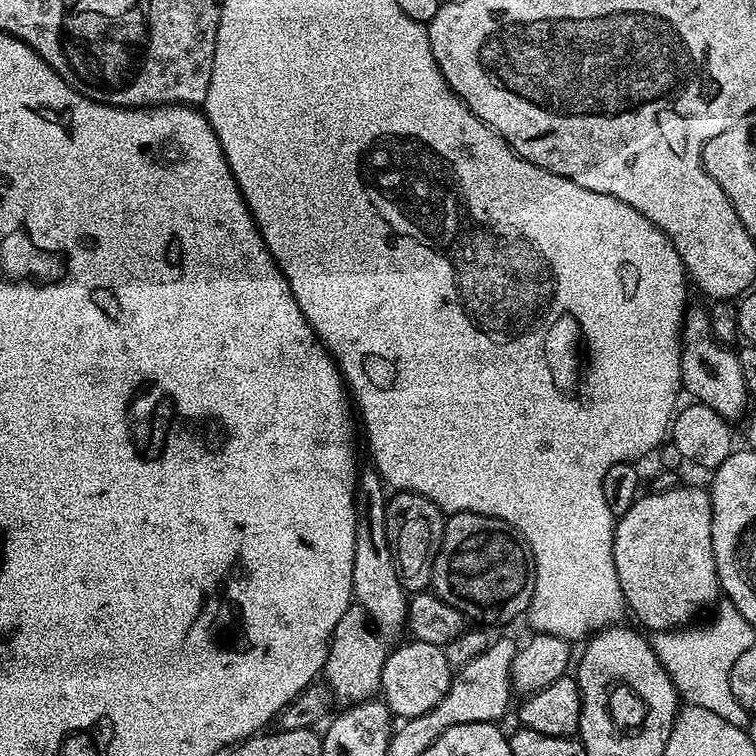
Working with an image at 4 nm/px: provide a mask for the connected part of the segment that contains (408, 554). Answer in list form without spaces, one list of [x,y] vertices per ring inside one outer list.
[[[396,492],[386,503],[386,542],[405,592],[423,592],[431,585],[432,567],[444,537],[445,513],[417,492]]]

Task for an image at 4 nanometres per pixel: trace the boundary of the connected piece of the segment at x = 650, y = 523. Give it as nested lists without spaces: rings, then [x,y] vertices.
[[[683,486],[649,493],[649,496],[637,496],[634,506],[615,521],[612,549],[614,570],[618,570],[618,582],[622,586],[627,611],[633,612],[646,627],[657,633],[685,627],[699,608],[717,603],[716,595],[719,597],[722,589],[714,562],[711,495],[702,488]]]

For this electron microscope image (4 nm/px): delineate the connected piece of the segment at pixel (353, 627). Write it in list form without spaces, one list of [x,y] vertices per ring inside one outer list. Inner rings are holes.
[[[355,602],[349,604],[346,614],[338,618],[338,626],[334,626],[332,631],[322,673],[327,687],[334,690],[335,699],[337,696],[338,699],[345,700],[345,705],[351,706],[359,704],[361,700],[373,699],[379,693],[386,655],[383,643],[385,641],[374,631],[362,606]]]

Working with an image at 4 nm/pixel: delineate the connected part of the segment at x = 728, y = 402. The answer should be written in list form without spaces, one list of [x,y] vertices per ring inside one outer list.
[[[692,307],[685,311],[680,345],[680,383],[683,391],[689,392],[693,401],[706,405],[729,422],[745,415],[750,399],[740,357],[732,350],[729,345],[717,340],[716,333],[712,331],[712,317],[707,311]]]

